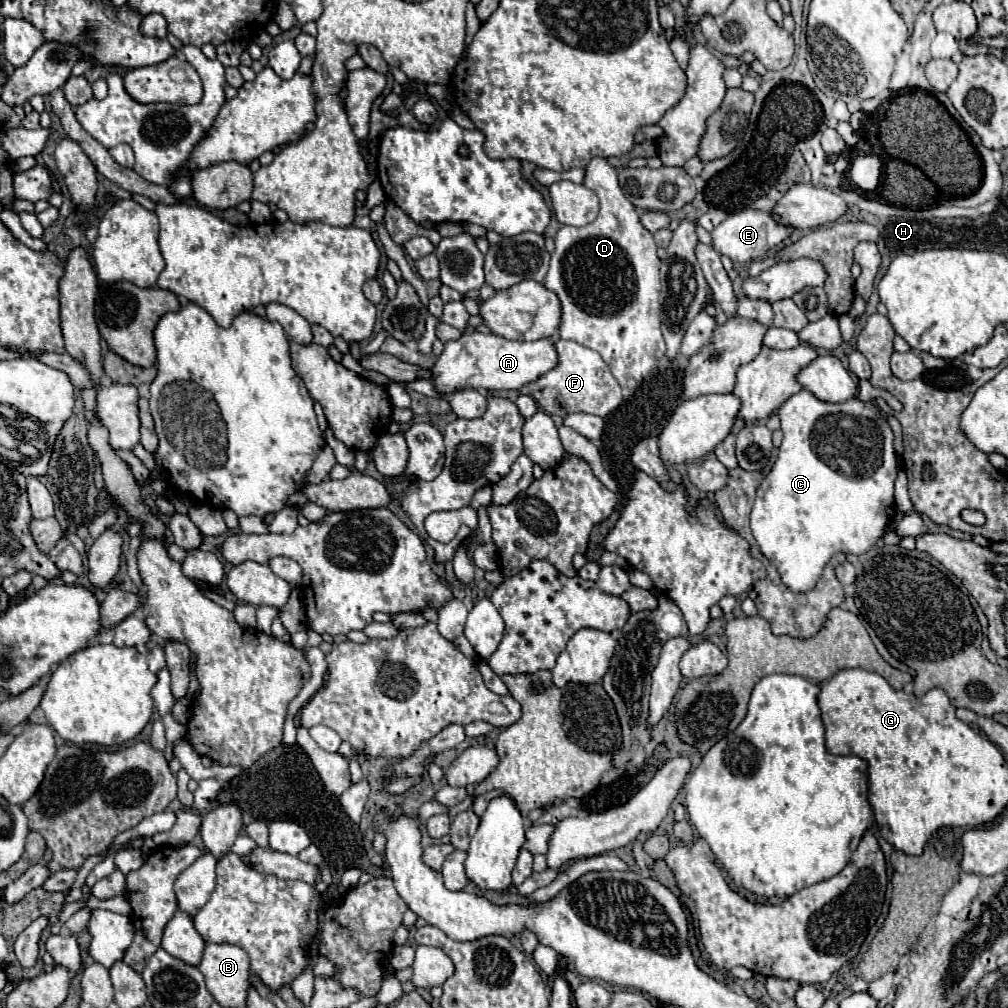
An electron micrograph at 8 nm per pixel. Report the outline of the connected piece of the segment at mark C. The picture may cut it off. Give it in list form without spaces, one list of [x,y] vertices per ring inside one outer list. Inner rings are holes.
[[[798,391],[778,409],[778,417],[782,421],[784,441],[774,467],[758,487],[750,525],[762,555],[778,569],[782,583],[792,593],[808,593],[834,555],[862,555],[886,535],[886,525],[896,515],[894,481],[898,465],[894,435],[878,405],[874,401],[864,403],[858,397],[844,403],[824,403],[808,391]]]

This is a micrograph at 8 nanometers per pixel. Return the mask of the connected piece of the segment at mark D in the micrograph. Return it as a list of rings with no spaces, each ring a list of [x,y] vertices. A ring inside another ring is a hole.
[[[594,157],[586,165],[584,185],[592,189],[600,199],[600,213],[596,221],[584,227],[564,225],[556,233],[556,251],[550,259],[550,269],[544,285],[560,297],[562,303],[562,323],[560,337],[578,341],[580,345],[598,351],[600,357],[610,367],[614,379],[624,389],[638,389],[650,369],[664,357],[664,337],[660,333],[660,259],[656,255],[654,235],[640,223],[636,207],[624,197],[616,169],[608,165],[606,159]]]

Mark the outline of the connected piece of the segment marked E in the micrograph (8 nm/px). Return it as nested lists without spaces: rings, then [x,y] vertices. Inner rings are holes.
[[[744,209],[744,211],[728,215],[728,219],[722,221],[718,227],[714,227],[710,231],[710,235],[712,235],[712,245],[720,255],[730,257],[732,261],[746,263],[746,261],[764,257],[772,247],[776,247],[780,241],[784,241],[792,231],[794,231],[792,227],[784,227],[784,225],[776,223],[770,213]]]

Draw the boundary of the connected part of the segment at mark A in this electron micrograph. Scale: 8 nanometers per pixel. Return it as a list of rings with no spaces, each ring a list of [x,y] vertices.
[[[462,333],[460,339],[448,341],[444,345],[442,355],[432,365],[434,389],[442,395],[456,393],[460,389],[486,389],[486,391],[502,391],[502,389],[522,389],[530,381],[538,379],[546,371],[554,369],[558,363],[558,353],[550,339],[538,341],[510,341],[498,337],[494,333]]]

